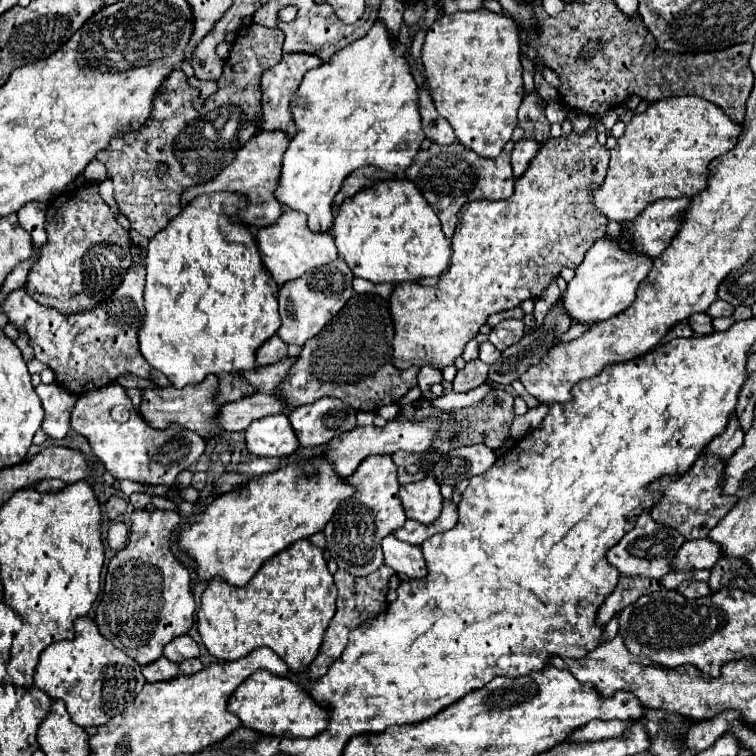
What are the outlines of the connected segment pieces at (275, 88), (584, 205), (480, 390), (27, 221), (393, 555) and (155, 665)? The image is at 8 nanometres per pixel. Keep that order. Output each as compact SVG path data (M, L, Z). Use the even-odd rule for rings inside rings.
M285 53L283 59L267 69L261 77L261 91L263 91L263 97L261 97L261 103L263 103L263 129L267 131L275 131L275 129L281 129L287 133L287 137L291 139L295 133L297 133L297 125L293 121L293 115L291 115L291 97L293 93L297 91L303 75L313 69L313 67L319 67L323 61L317 57L317 55L309 55L309 53Z
M589 127L585 133L575 133L573 131L571 135L565 135L565 137L557 137L557 139L549 137L541 145L541 149L537 151L537 159L533 159L529 163L527 171L515 181L515 193L509 199L467 203L461 209L461 213L459 213L455 235L451 239L451 249L453 249L451 267L443 273L439 283L433 285L433 287L423 287L419 283L399 283L399 285L395 285L395 289L393 289L391 297L389 297L389 301L391 301L391 315L393 315L393 323L395 323L395 341L393 341L395 365L399 369L407 369L409 365L417 365L417 367L433 365L437 369L445 369L447 365L453 365L453 361L463 355L465 343L471 341L479 333L479 327L485 325L485 321L487 321L487 317L491 313L501 313L501 311L507 311L507 309L515 309L515 307L519 307L527 299L539 299L547 291L547 287L559 277L563 267L577 267L577 263L581 263L581 259L585 257L587 249L595 243L595 239L603 237L605 229L607 229L607 217L593 203L593 191L603 183L605 173L607 173L607 163L609 163L609 149L597 141L597 131L593 127Z
M484 383L467 393L451 391L451 393L445 393L445 395L441 395L441 397L431 399L431 405L433 405L433 407L439 407L441 411L455 411L481 401L494 389L495 386L493 384Z
M27 203L25 207L21 207L19 215L19 223L21 227L25 227L35 243L35 249L41 247L47 239L45 233L45 205L43 203Z
M393 535L383 539L383 565L391 567L397 575L407 575L411 579L425 577L425 559L421 555L421 547L399 541Z
M163 657L143 667L143 675L145 675L145 679L151 681L151 683L153 683L153 681L173 679L173 677L177 677L177 673L179 673L179 663L173 663L173 661L163 659Z

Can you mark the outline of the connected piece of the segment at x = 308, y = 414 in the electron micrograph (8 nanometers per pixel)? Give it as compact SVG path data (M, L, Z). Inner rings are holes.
M323 397L315 403L293 409L289 421L301 447L315 447L351 431L355 427L355 415L357 409L349 407L341 399Z

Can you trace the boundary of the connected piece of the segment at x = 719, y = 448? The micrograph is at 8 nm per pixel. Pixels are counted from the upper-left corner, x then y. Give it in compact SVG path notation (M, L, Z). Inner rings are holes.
M733 415L733 419L729 419L729 431L725 431L725 435L719 435L717 439L713 439L709 443L709 447L705 447L705 453L719 455L721 459L727 461L741 445L743 445L743 431L737 423L737 417Z

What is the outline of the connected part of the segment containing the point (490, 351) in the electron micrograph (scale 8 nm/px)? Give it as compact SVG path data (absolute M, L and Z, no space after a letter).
M485 341L485 343L479 345L479 359L485 361L487 365L493 365L493 363L499 359L499 355L501 355L499 349L493 347L489 341Z

